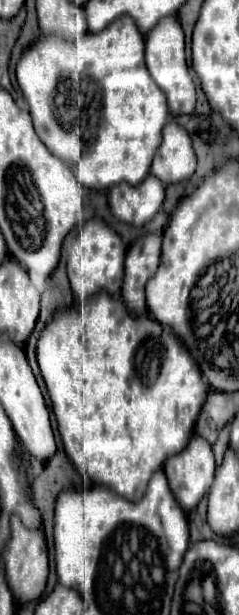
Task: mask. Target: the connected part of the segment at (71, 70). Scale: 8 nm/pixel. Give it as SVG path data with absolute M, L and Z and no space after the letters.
M130 17L116 19L106 31L86 35L82 43L62 43L62 39L40 39L24 51L16 65L18 85L28 101L34 129L46 147L64 159L78 183L86 189L108 189L118 183L138 185L150 171L150 155L162 141L162 127L170 119L162 91L150 79L144 65L144 37Z

